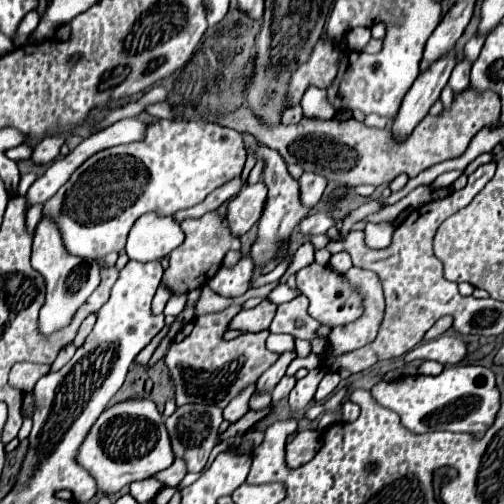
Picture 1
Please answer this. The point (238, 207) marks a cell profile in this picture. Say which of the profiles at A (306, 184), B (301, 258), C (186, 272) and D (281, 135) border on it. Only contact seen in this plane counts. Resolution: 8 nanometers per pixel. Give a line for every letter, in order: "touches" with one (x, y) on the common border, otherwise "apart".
A: apart
B: apart
C: touches (228, 229)
D: apart

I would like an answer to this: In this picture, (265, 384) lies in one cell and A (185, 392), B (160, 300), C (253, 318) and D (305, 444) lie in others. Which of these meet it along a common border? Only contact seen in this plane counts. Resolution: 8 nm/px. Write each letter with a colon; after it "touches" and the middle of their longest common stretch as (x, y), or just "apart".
A: touches (268, 368)
B: apart
C: apart
D: apart

